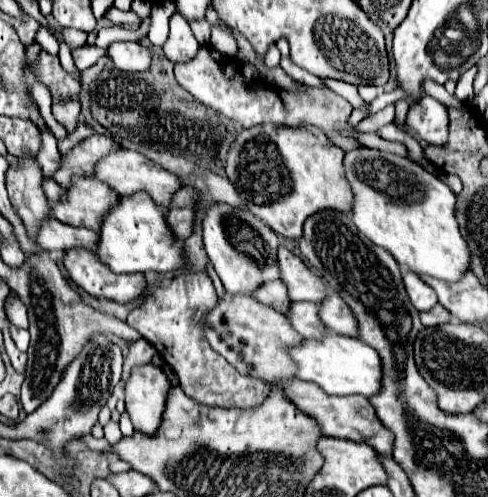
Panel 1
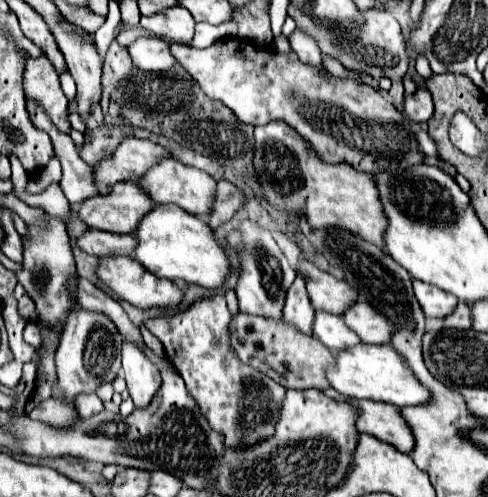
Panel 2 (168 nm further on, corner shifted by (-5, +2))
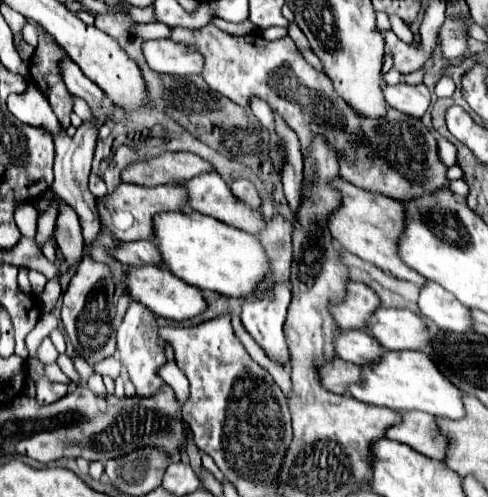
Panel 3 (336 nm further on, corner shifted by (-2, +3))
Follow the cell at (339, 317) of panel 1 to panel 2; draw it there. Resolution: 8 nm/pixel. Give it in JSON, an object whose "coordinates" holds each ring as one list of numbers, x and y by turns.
{"coordinates":[[354,302,342,314,346,326,354,330,366,344,386,344,394,332,392,322,378,314,368,302]]}

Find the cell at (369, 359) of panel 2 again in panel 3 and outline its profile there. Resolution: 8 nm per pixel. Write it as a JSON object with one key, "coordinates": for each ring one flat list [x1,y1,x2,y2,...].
{"coordinates":[[387,351,377,365,363,367,363,383,351,385,349,393,369,405,389,407,393,411,425,411,435,417,449,417,461,419,465,417,461,395,463,391,457,389,439,369,437,363,429,353,423,351]]}

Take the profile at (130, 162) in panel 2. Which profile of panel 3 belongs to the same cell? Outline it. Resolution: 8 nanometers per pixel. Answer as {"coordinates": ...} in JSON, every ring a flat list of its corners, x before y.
{"coordinates":[[165,153,145,163,133,163,123,171,125,183,157,187,169,183,185,183,201,173,215,171,213,165,193,153]]}

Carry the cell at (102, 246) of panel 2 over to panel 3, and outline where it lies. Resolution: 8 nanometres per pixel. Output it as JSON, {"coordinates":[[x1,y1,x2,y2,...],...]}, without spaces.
{"coordinates":[[129,241,113,249,113,257,123,265,161,265,157,261,157,245,153,241]]}

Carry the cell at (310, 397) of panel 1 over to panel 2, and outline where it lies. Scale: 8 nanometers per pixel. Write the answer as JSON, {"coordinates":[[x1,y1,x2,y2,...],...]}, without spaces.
{"coordinates":[[326,388,322,390,328,398,336,402,348,402,358,410,356,418,356,430,360,434,370,434,376,436,382,442,390,442,400,450,402,454,410,454,414,446,414,436,408,428,408,424,402,420,400,410,392,404,386,402,372,402,372,400,354,400,354,398,344,398,344,394]]}

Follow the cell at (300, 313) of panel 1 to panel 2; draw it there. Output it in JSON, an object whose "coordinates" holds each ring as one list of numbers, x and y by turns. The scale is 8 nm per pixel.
{"coordinates":[[316,310,314,314,314,326,312,326,312,334,332,352,336,350,344,350,350,346,356,346,360,342,358,334,352,332,344,320,336,314,328,314,324,310]]}

